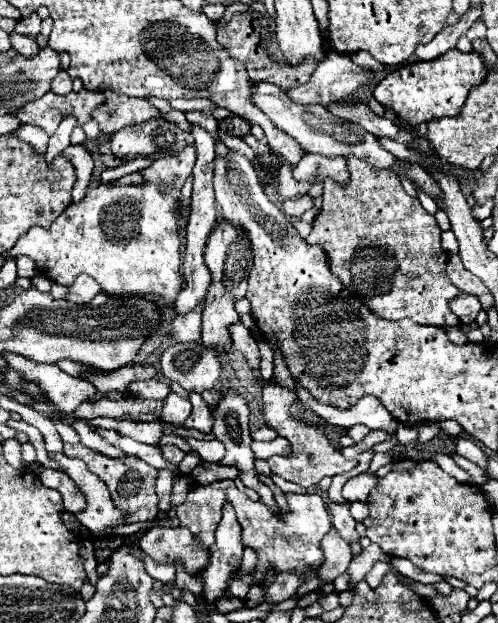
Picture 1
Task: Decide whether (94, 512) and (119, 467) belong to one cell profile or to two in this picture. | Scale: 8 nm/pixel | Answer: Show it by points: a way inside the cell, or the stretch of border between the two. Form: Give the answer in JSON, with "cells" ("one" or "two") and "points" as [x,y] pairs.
{"cells":"two","points":[[79,459],[84,461],[90,472],[96,474],[108,487],[116,508],[123,510],[127,514],[127,523]]}

